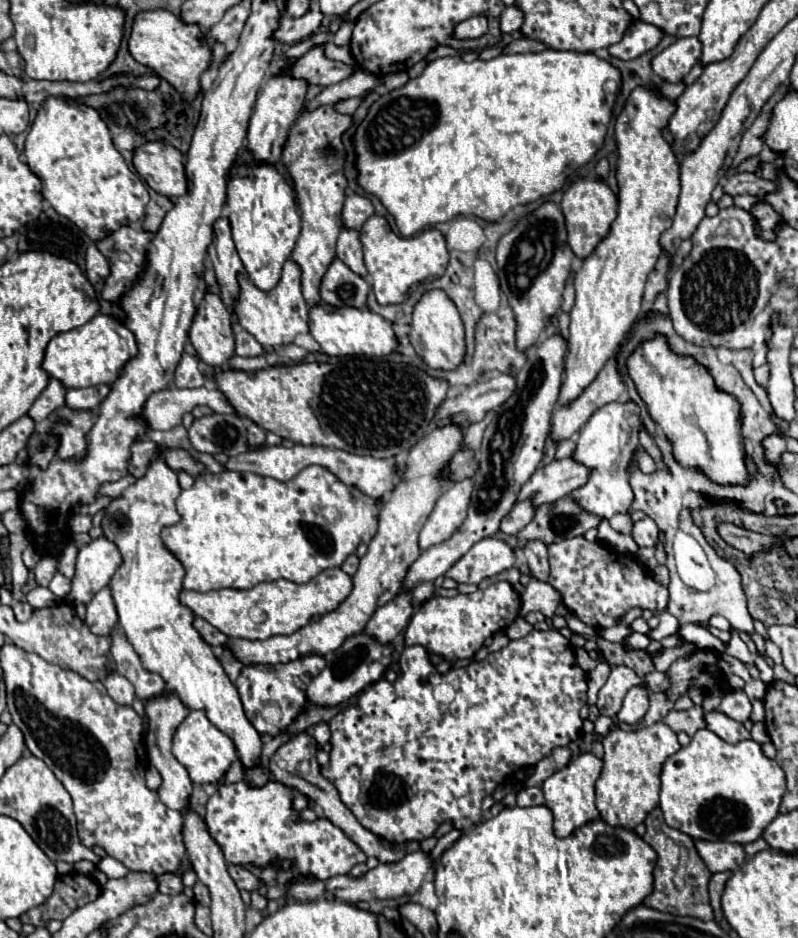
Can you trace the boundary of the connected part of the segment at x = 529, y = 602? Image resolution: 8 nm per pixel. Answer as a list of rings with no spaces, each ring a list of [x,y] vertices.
[[[531,577],[531,581],[525,587],[525,593],[521,595],[521,617],[525,617],[531,611],[541,611],[545,617],[555,617],[555,609],[561,603],[561,595],[543,581],[537,581]]]

